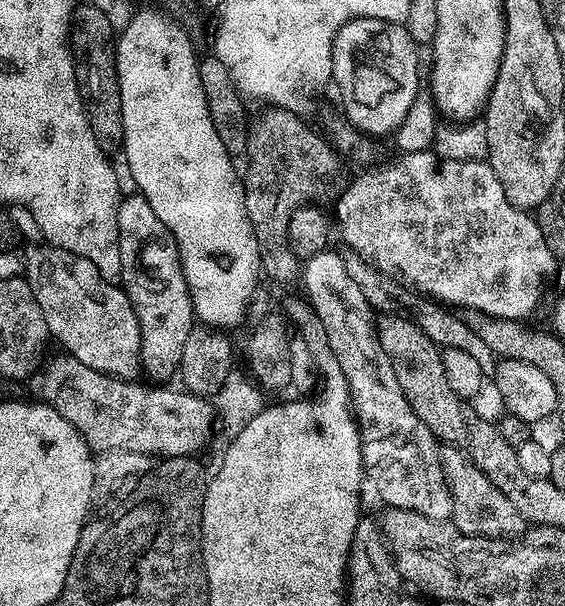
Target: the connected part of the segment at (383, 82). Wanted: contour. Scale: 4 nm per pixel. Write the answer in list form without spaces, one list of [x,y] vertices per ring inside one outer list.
[[[386,18],[352,19],[345,28],[355,32],[351,36],[355,53],[351,56],[351,77],[341,88],[342,113],[346,122],[364,137],[390,137],[421,92],[416,45],[404,25],[391,24]]]

